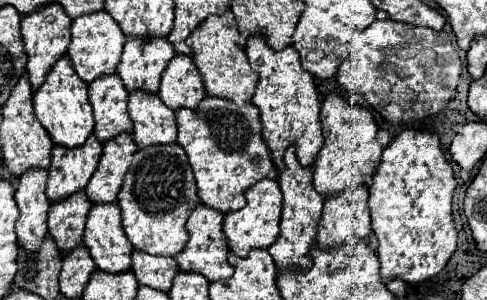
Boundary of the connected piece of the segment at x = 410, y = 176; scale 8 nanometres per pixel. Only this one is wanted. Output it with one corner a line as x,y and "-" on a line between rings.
408,128
396,134
382,150
368,190
368,208
372,230
378,236
380,274
384,278
398,276
410,284
418,284
442,272
456,250
458,238
452,222
454,188
454,170
444,158
436,134

